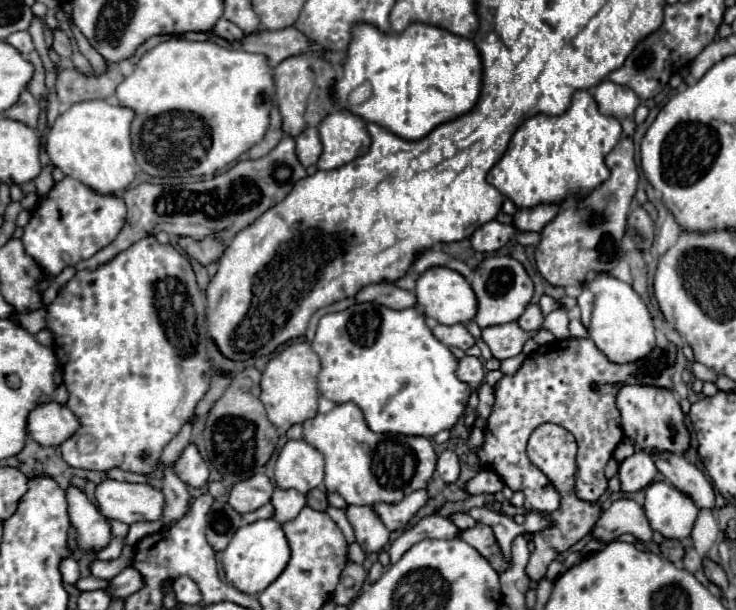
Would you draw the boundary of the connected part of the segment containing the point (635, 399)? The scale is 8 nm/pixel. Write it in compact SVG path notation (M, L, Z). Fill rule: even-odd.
M628 385L628 387L622 387L620 393L618 393L618 409L622 413L624 435L636 451L648 453L650 449L654 449L654 453L678 453L678 455L688 453L688 449L690 449L690 431L686 427L686 415L682 413L680 403L678 403L678 399L672 391L668 391L668 389L646 389L646 387L640 387L640 385Z

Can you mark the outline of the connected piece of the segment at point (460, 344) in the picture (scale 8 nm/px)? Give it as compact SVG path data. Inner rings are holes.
M438 323L432 329L432 333L440 343L444 343L448 347L458 347L458 349L466 351L474 345L474 337L468 333L466 325L440 325Z

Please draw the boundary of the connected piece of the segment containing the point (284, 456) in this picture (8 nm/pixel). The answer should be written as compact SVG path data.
M288 441L278 455L274 479L280 489L296 489L306 495L324 479L324 459L306 441Z

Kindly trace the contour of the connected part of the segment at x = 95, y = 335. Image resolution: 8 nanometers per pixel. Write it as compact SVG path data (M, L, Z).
M144 237L142 241L130 245L130 249L122 251L118 257L108 261L106 265L100 265L98 269L90 271L78 271L58 293L56 301L48 307L48 329L54 335L54 353L58 357L58 363L64 371L64 385L68 387L70 399L68 409L80 419L80 429L64 441L62 455L68 465L82 467L82 469L94 469L94 471L110 471L114 467L128 469L132 473L148 475L160 465L160 455L166 443L180 431L182 423L194 417L196 403L204 397L208 385L210 385L210 359L208 359L208 335L206 335L206 303L204 295L196 283L194 269L188 261L188 257L180 255L172 245L162 245L156 241L156 237Z

